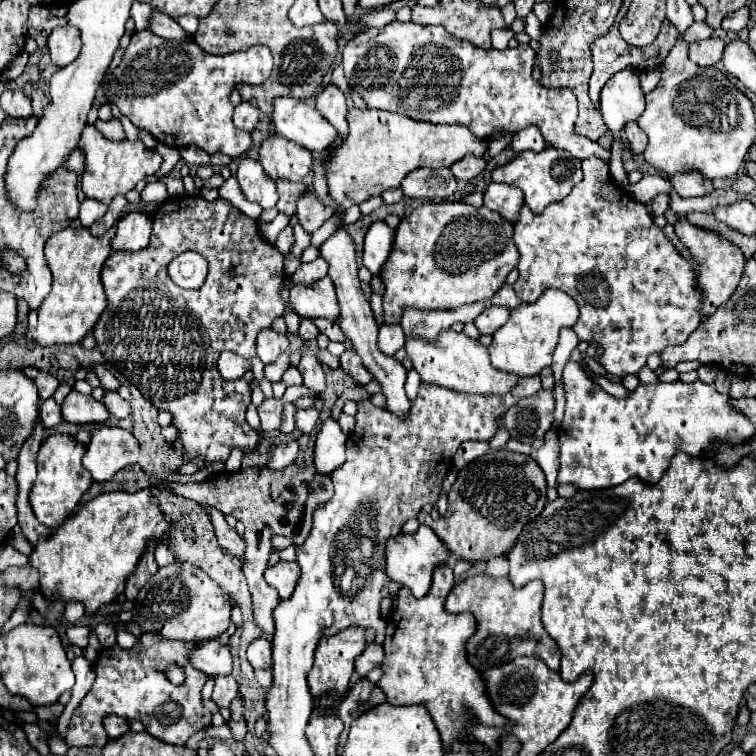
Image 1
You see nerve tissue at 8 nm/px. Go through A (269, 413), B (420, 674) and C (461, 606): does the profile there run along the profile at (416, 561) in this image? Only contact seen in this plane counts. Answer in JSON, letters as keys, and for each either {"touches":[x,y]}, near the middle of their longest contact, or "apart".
{"A":"apart","B":{"touches":[431,577]},"C":"apart"}

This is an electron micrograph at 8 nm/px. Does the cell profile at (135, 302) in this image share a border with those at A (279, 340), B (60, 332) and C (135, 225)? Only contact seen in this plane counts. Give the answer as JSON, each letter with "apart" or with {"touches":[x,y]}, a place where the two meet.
{"A":{"touches":[256,339]},"B":{"touches":[104,292]},"C":{"touches":[145,246]}}

